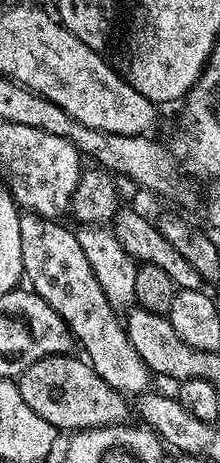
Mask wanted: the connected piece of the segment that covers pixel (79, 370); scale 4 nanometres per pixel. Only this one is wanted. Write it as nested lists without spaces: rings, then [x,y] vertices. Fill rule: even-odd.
[[[72,354],[50,355],[28,367],[17,381],[24,402],[59,432],[107,428],[125,423],[132,412],[125,395],[108,386],[87,361],[76,357]]]

